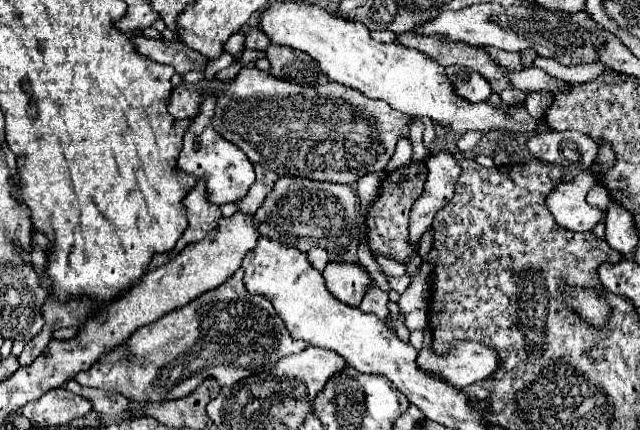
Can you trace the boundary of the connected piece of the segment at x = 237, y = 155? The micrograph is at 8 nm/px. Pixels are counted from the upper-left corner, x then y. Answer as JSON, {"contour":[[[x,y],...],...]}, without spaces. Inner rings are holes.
{"contour":[[[206,93],[200,105],[200,115],[192,121],[192,127],[184,137],[184,149],[178,157],[178,169],[198,179],[204,177],[208,187],[208,201],[216,205],[224,205],[224,203],[234,203],[248,193],[250,185],[254,183],[254,169],[248,157],[236,145],[230,145],[230,141],[226,141],[218,131],[214,131],[210,121],[210,117],[214,117],[214,103],[216,103],[216,93]],[[196,139],[200,145],[198,151],[194,149]]]}

